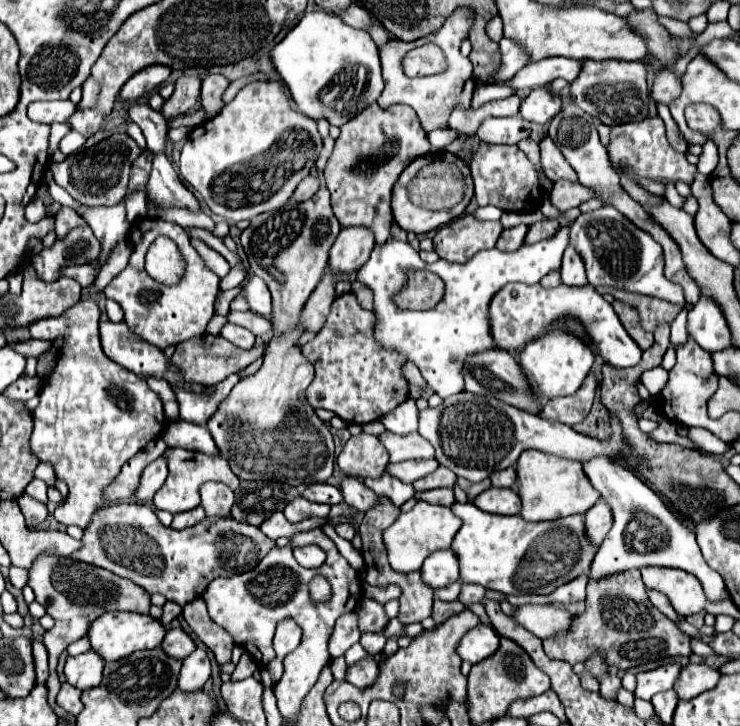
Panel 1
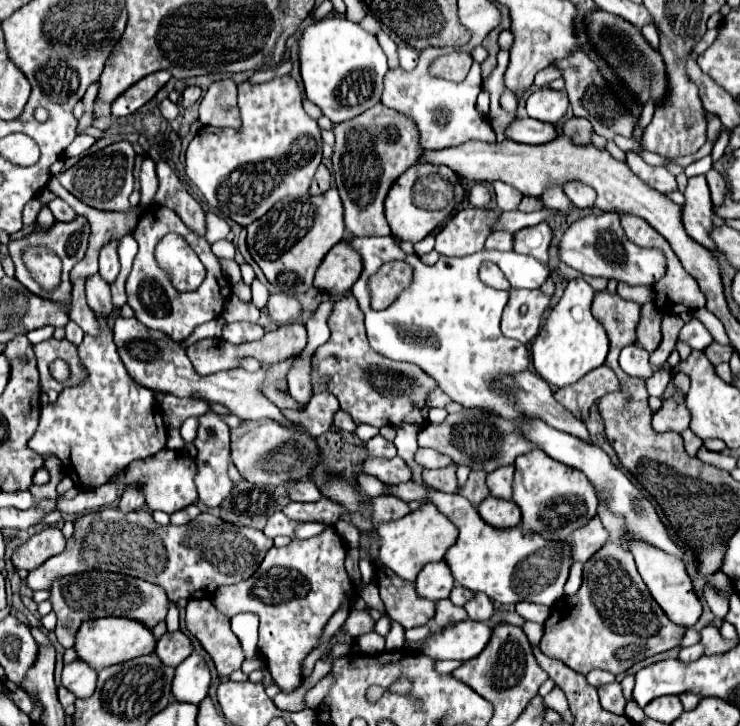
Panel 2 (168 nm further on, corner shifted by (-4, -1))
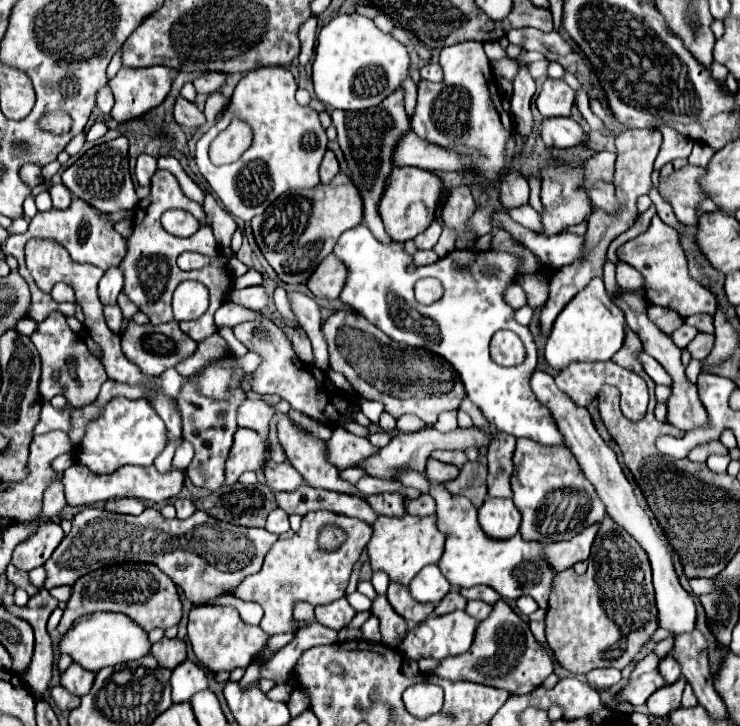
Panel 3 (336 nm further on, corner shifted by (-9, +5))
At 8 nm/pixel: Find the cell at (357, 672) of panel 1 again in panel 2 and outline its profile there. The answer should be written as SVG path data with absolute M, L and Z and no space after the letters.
M322 678L314 688L310 688L310 690L306 692L306 696L304 696L304 704L306 704L308 708L316 710L316 708L320 706L320 702L324 700L326 692L328 692L328 686L330 686L330 680L328 680L328 678Z

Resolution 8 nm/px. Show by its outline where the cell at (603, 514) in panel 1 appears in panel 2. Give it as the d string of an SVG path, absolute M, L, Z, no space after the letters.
M594 516L582 530L574 530L570 536L570 554L576 562L586 562L604 542L608 540L608 532L604 530L598 516Z

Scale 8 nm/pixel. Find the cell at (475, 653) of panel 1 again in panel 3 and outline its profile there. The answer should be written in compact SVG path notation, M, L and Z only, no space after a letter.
M461 610L445 614L445 616L429 616L425 622L417 624L413 630L407 632L407 636L405 636L405 640L401 642L399 648L411 660L421 660L421 658L443 660L443 658L467 652L471 648L473 640L475 640L477 626L479 626L479 622L473 616L469 616L467 612L461 612Z

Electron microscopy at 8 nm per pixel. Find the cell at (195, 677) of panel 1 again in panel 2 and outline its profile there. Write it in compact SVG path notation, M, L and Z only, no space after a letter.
M194 652L176 668L176 676L172 680L172 696L178 702L200 704L208 694L208 686L210 686L208 666L204 658Z

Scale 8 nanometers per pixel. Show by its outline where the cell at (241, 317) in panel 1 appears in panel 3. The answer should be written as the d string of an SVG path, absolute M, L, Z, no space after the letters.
M263 286L231 290L229 300L243 306L243 308L249 308L249 310L263 310L267 306L267 292Z

